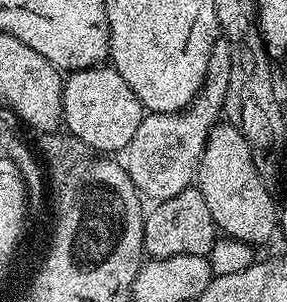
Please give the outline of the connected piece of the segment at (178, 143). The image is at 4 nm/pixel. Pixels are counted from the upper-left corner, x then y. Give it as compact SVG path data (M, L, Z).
M225 39L212 43L208 71L202 89L187 109L178 113L147 112L142 118L132 143L124 150L124 164L139 194L151 202L167 201L172 195L191 188L198 171L198 160L206 146L210 128L219 124L228 95L228 78L232 72L232 51Z

